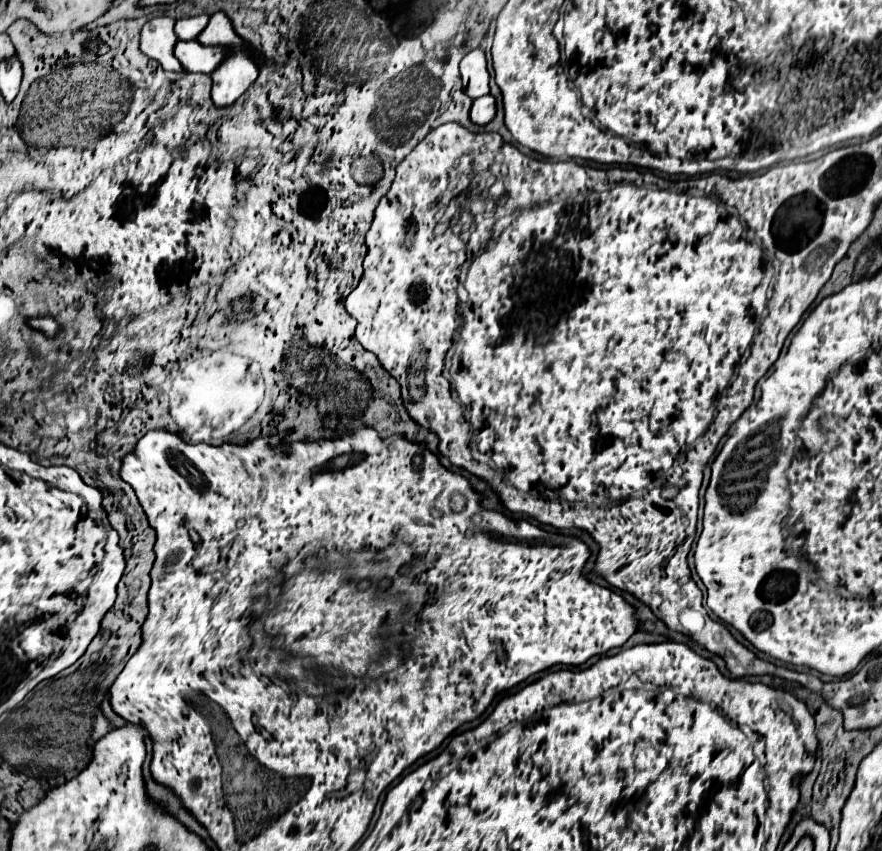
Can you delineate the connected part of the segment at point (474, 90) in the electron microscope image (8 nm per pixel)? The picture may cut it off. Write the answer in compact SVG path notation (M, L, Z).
M481 48L471 50L461 60L461 80L469 98L481 98L489 94L489 72L487 58Z

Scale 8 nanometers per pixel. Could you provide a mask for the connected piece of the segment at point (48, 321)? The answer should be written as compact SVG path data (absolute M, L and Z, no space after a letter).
M35 318L35 320L29 320L29 326L45 332L47 336L57 334L57 322L53 318Z

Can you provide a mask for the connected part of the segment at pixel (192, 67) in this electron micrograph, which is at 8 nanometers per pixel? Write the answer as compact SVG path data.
M197 40L177 42L173 50L175 58L187 72L211 74L225 56L225 50L219 46L201 46Z

